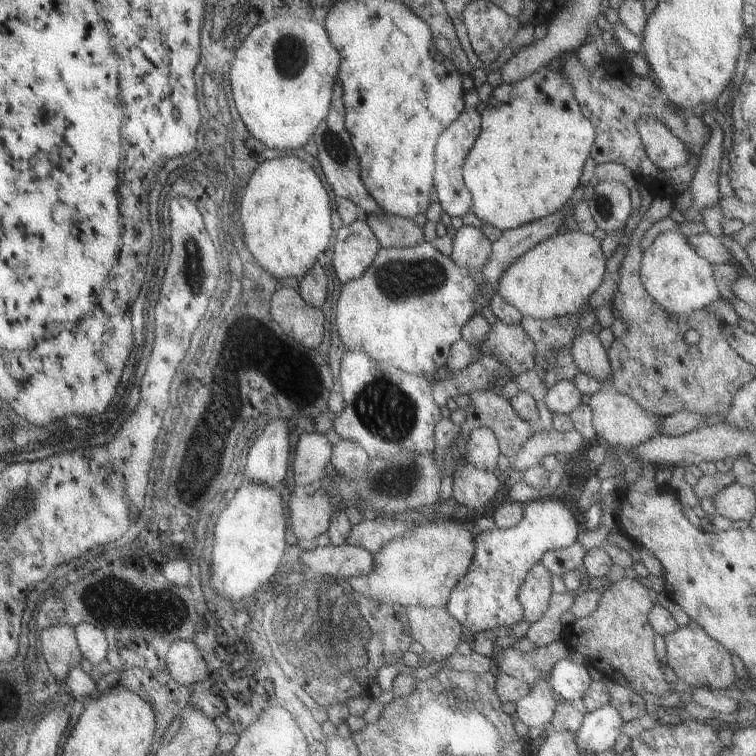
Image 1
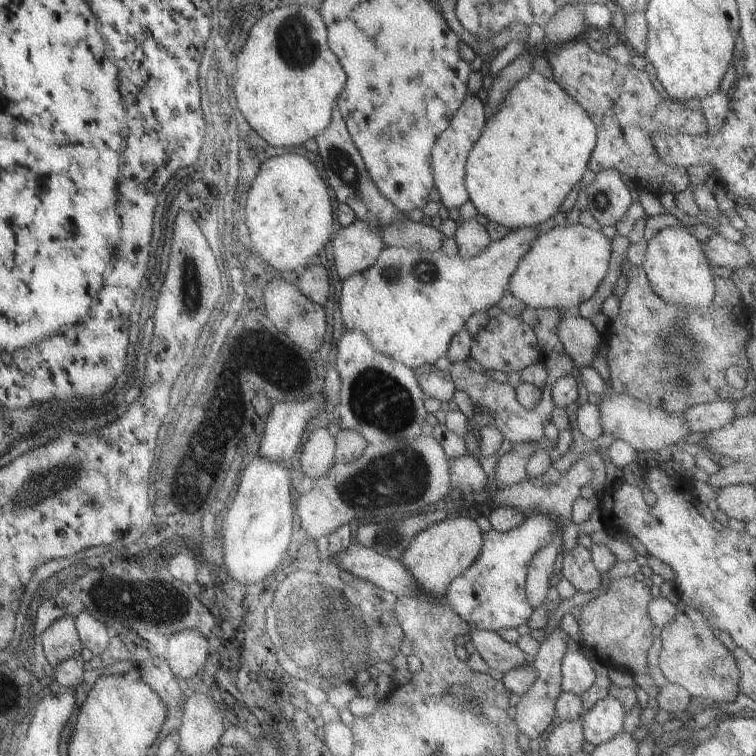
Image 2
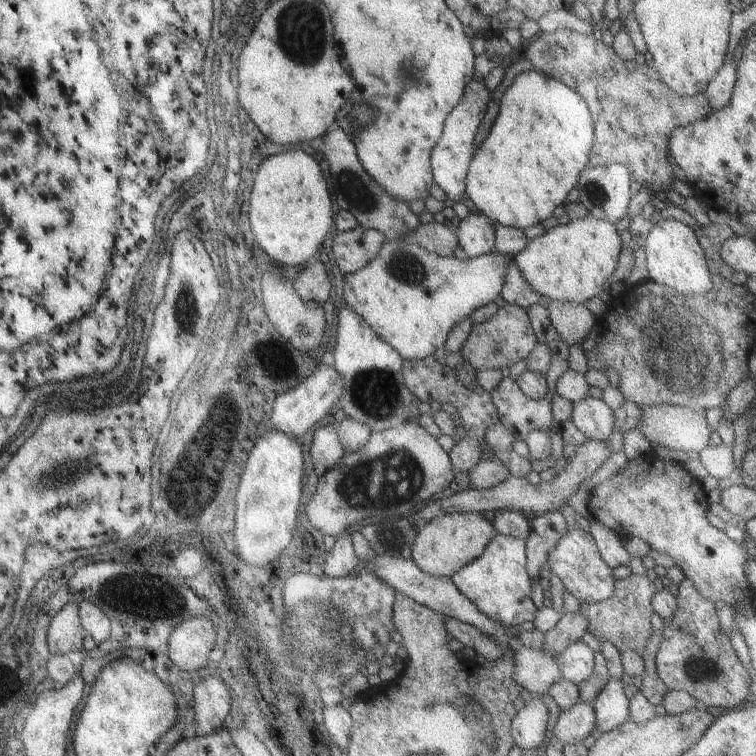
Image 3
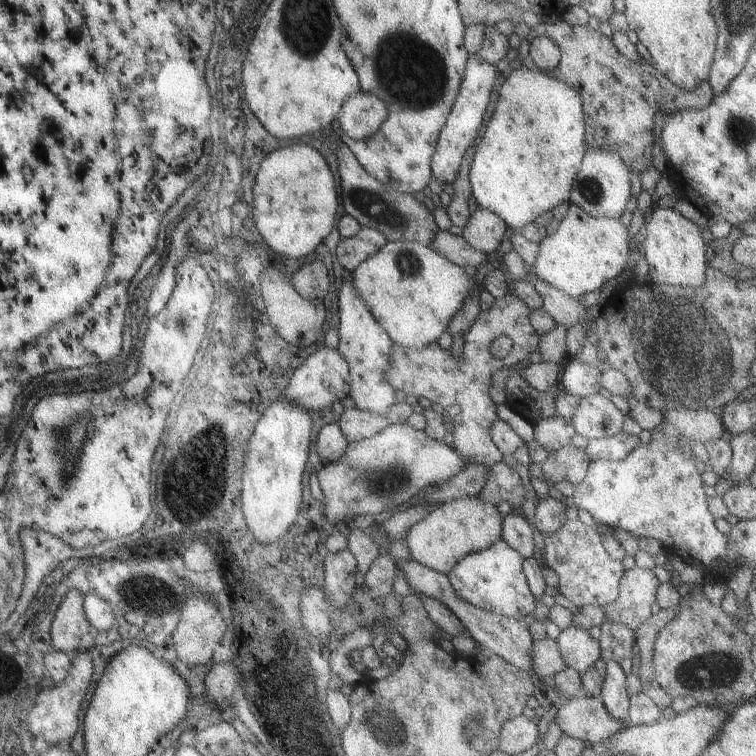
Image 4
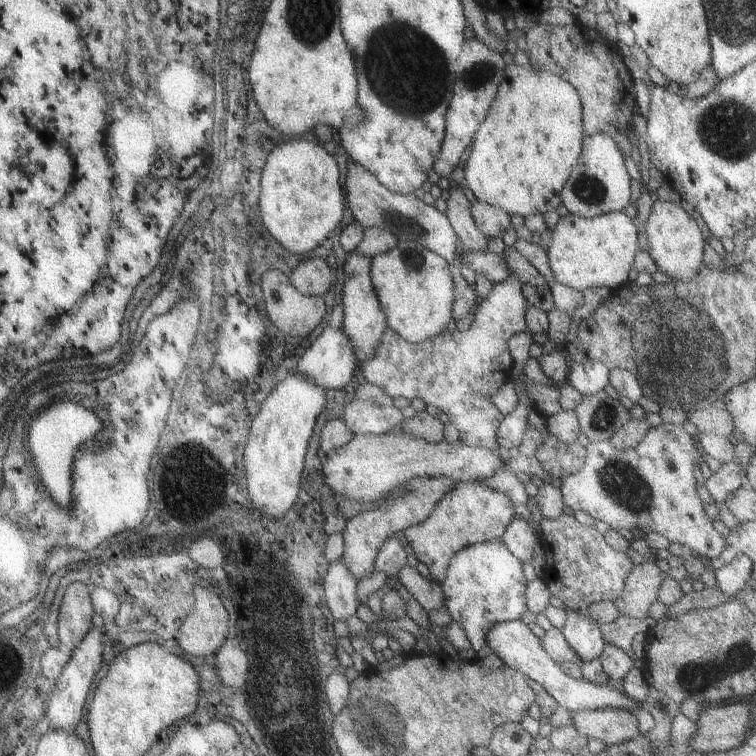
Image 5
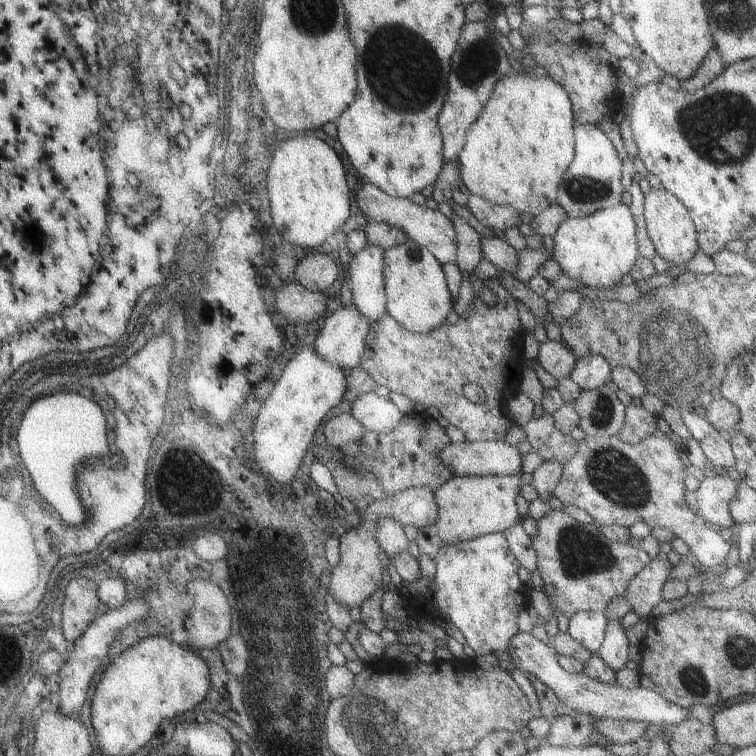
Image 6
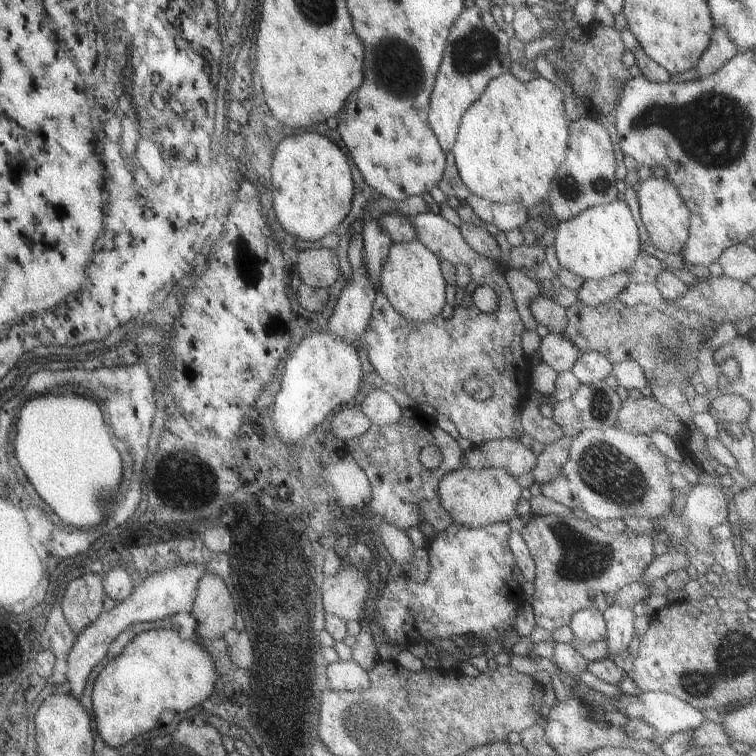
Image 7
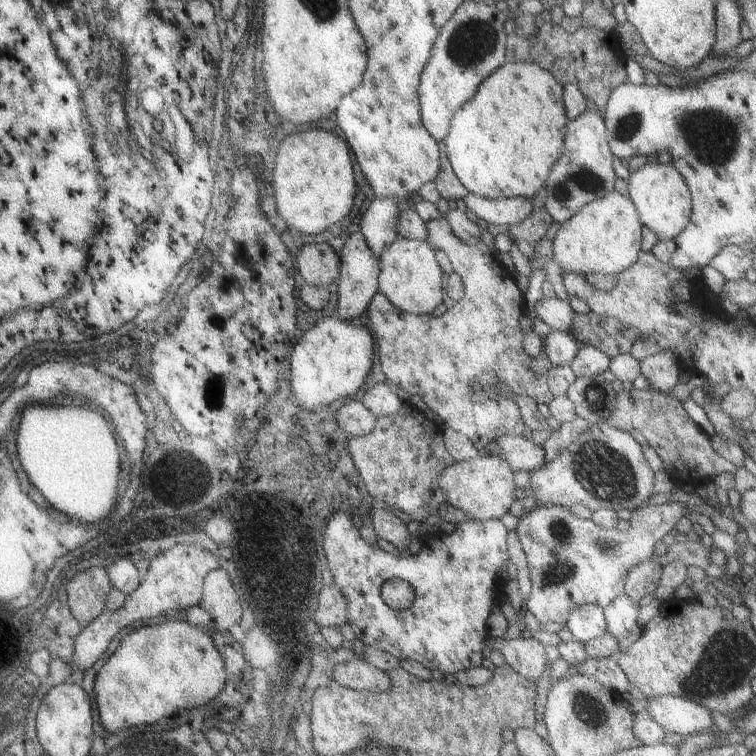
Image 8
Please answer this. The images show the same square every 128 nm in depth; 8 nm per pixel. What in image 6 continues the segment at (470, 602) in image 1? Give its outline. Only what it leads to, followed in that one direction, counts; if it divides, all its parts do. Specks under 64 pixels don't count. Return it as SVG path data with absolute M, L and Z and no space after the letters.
M487 533L455 545L441 545L433 561L431 585L418 596L422 605L434 603L432 607L445 614L475 655L506 651L508 640L517 631L515 618L519 610L524 610L527 592L517 574L520 564L509 552L503 533Z

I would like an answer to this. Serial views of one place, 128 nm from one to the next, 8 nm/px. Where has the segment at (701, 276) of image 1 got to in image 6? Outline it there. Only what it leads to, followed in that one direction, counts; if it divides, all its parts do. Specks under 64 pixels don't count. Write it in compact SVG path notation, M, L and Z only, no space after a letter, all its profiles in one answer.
M650 188L643 195L643 218L655 254L666 260L669 266L685 265L698 251L696 230L688 210L670 192L663 188Z

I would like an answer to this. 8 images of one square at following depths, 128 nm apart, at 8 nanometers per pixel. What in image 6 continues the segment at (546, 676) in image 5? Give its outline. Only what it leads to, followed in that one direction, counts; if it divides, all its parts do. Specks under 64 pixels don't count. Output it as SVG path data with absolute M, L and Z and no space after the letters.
M515 631L515 634L508 640L506 651L511 656L512 663L516 668L525 674L533 674L539 682L542 682L559 701L577 712L591 714L595 718L609 718L617 720L641 721L648 725L677 726L681 720L689 718L689 712L681 706L663 698L650 689L636 687L631 690L616 685L601 683L588 678L583 672L571 674L563 670L557 662L555 653L544 641L533 638L533 635L524 631Z

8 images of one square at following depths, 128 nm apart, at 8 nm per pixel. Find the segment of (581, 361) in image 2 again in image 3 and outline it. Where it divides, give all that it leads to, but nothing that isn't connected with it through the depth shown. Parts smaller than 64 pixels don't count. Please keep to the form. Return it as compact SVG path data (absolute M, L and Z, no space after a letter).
M541 298L546 306L549 320L560 336L569 346L581 343L591 332L594 316L583 306L583 303L568 303Z

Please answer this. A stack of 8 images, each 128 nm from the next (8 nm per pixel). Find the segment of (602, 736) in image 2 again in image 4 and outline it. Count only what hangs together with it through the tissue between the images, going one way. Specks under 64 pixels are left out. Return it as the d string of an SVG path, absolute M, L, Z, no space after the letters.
M605 661L605 674L598 694L609 716L628 724L628 694L624 685L626 676L622 668L615 661Z

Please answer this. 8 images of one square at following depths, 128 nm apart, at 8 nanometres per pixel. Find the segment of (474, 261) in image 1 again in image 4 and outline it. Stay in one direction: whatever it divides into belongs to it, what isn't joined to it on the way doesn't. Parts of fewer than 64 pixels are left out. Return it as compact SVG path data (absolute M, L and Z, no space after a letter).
M477 207L465 226L457 232L469 247L486 255L499 247L506 228L506 224L496 214Z

